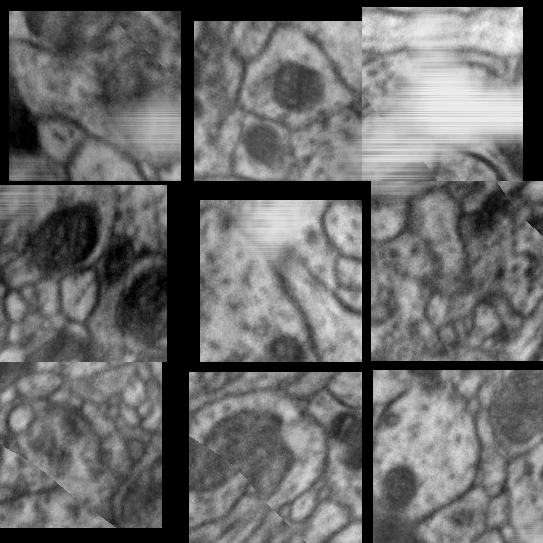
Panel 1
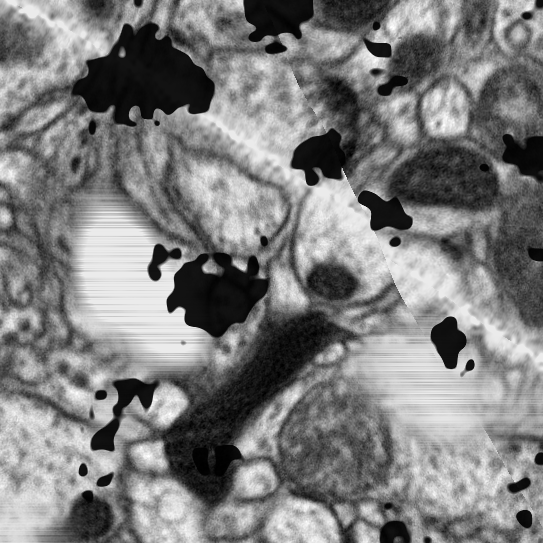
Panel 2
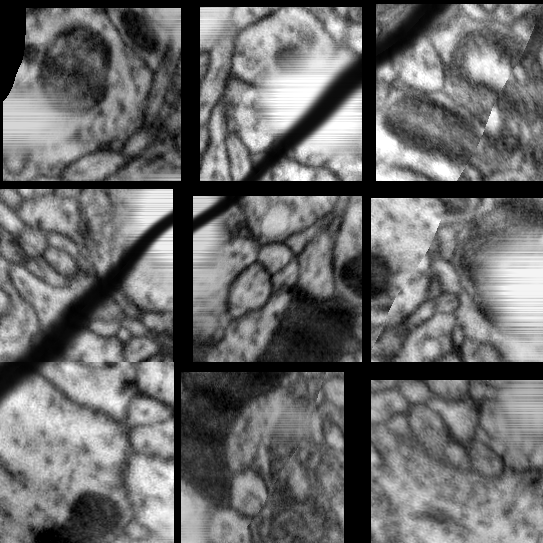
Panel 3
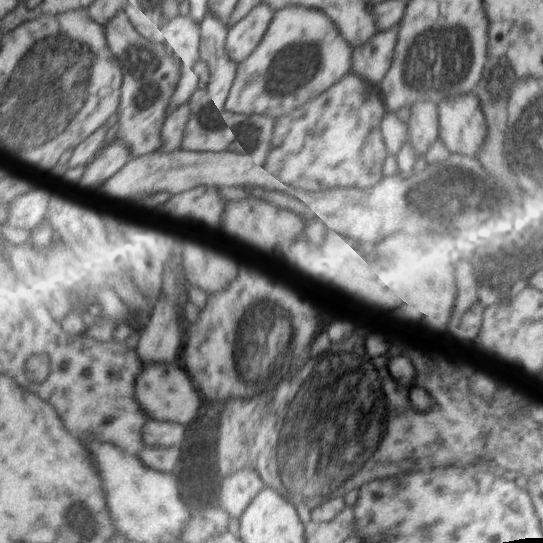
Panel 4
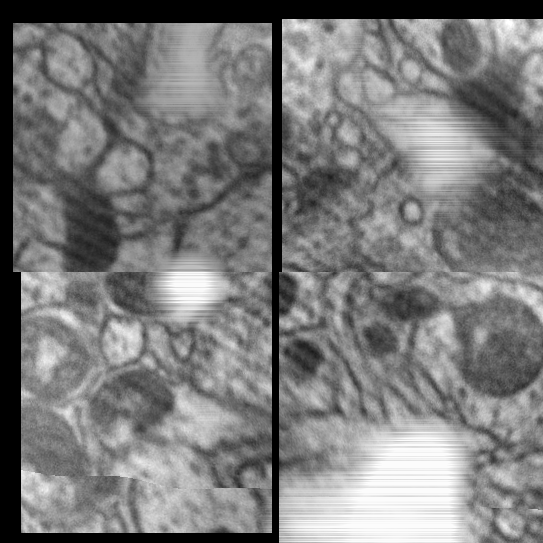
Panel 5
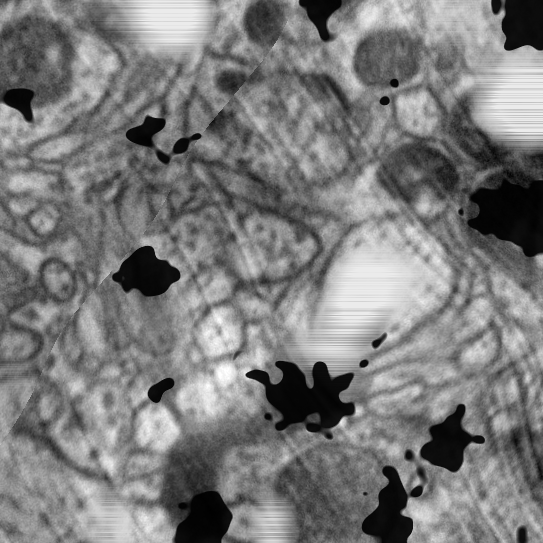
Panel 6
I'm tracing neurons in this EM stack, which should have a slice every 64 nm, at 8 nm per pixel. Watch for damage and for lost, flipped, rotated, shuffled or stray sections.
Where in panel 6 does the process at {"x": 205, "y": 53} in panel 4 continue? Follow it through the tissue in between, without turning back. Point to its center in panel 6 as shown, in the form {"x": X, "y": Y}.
{"x": 168, "y": 170}

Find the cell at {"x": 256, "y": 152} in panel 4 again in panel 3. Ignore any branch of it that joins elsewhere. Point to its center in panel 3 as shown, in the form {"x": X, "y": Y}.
{"x": 252, "y": 116}

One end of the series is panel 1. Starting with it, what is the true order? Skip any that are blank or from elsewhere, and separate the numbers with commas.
1, 4, 5, 6, 3, 2

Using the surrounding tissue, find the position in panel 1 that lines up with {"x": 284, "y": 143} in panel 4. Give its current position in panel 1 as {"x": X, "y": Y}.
{"x": 295, "y": 150}

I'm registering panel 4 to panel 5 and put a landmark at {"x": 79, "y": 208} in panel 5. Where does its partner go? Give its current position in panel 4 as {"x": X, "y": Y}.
{"x": 209, "y": 436}

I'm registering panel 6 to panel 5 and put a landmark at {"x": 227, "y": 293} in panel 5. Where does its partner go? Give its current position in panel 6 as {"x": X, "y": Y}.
{"x": 308, "y": 66}

